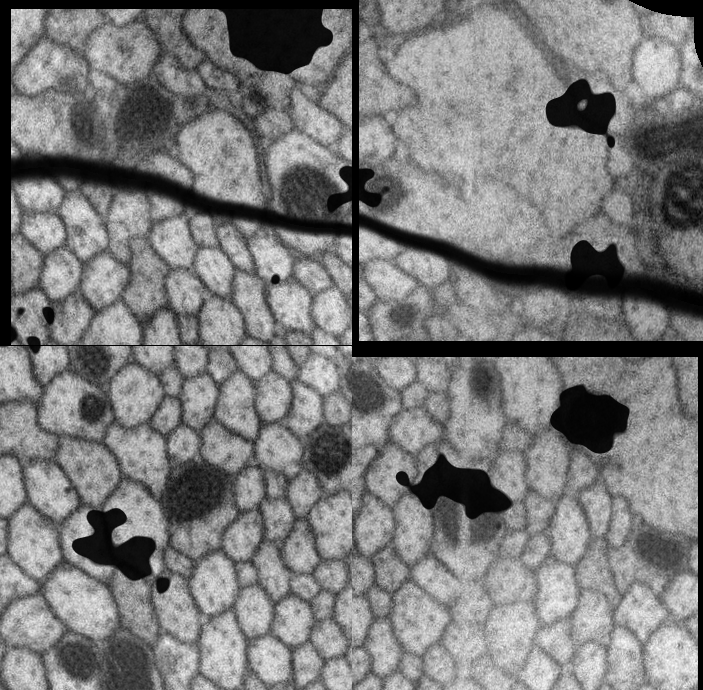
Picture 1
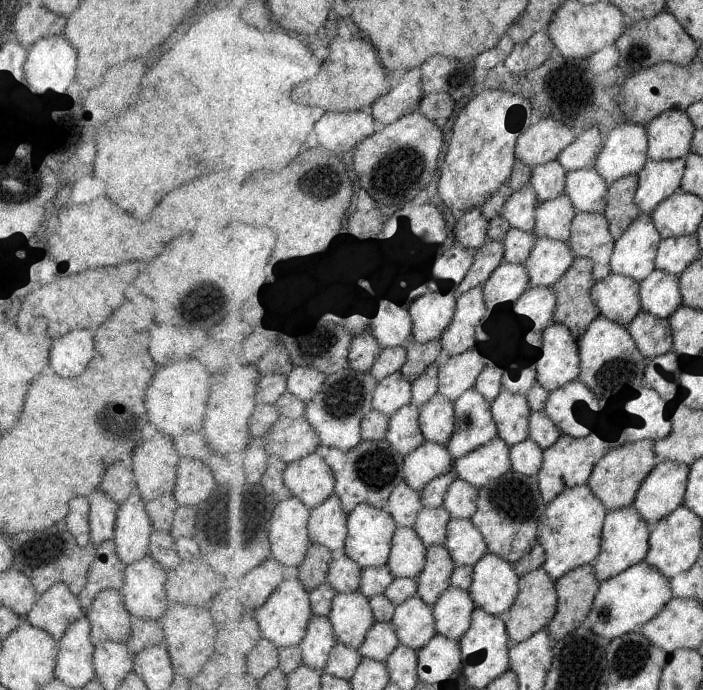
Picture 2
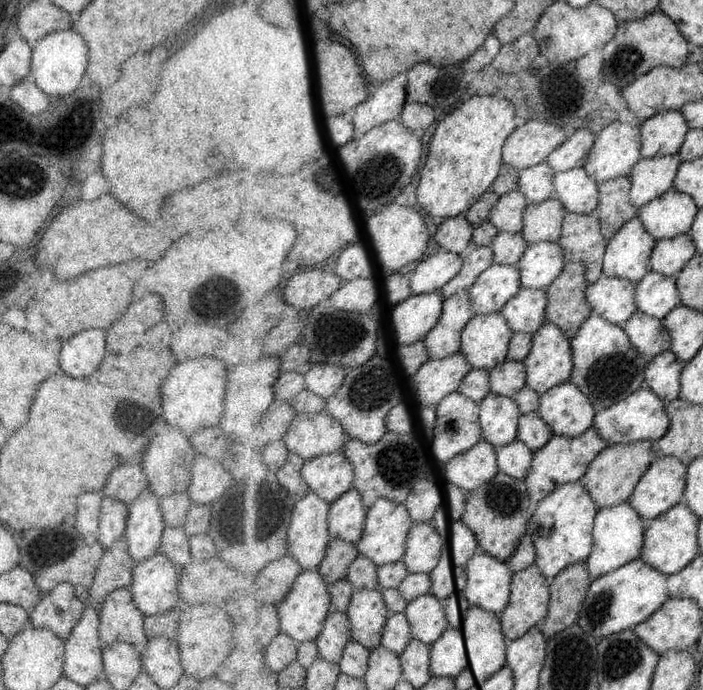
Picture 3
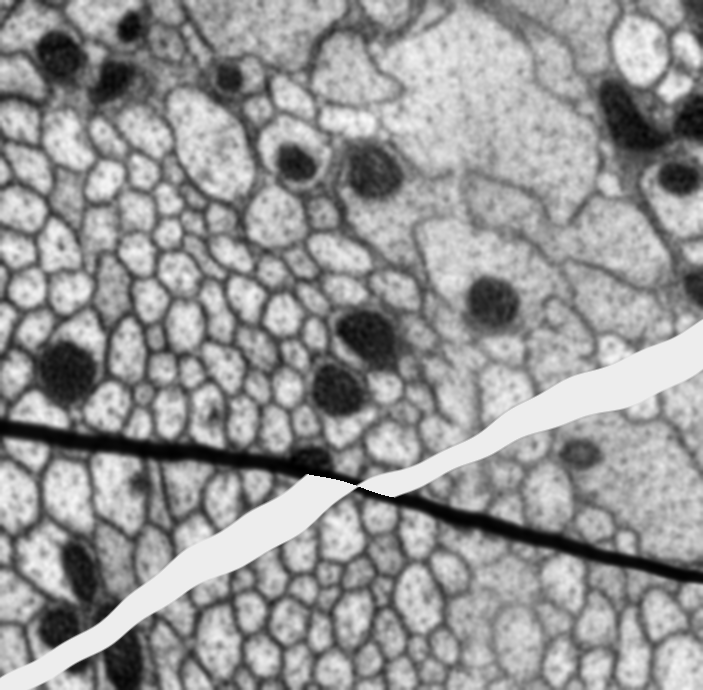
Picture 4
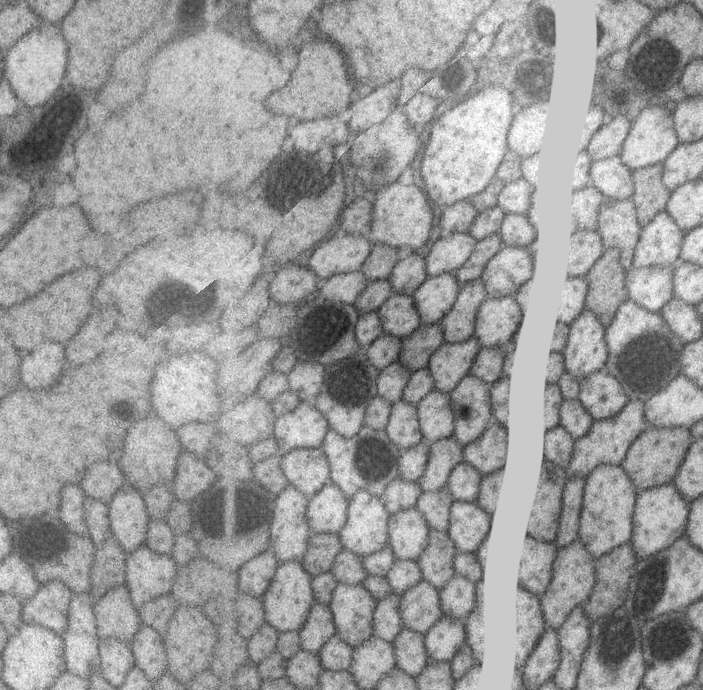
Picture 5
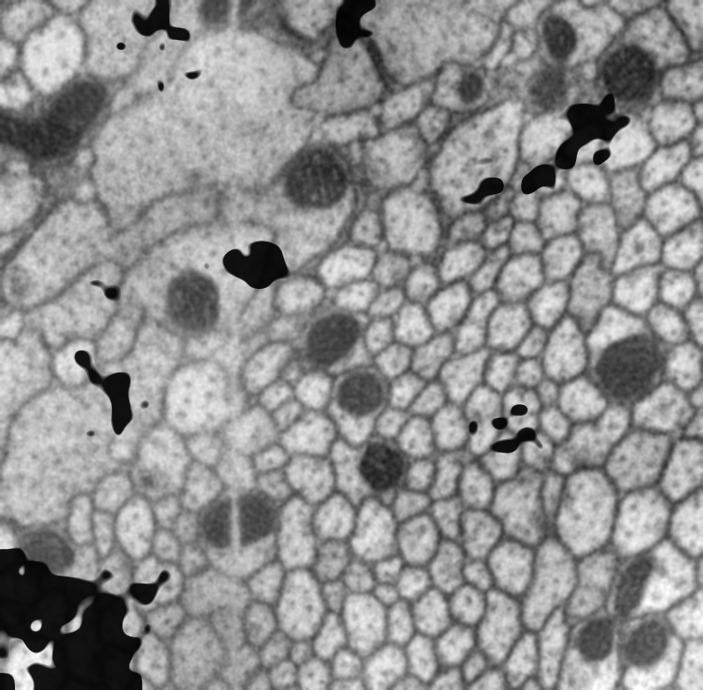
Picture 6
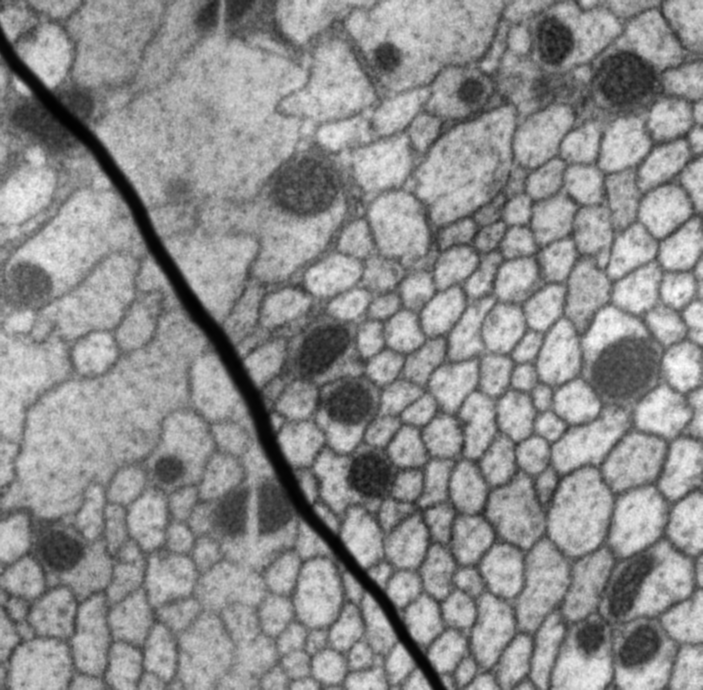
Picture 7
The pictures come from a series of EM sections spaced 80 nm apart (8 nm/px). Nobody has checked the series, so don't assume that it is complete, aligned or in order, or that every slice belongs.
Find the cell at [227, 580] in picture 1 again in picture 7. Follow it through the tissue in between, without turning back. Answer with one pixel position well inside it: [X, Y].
[505, 567]

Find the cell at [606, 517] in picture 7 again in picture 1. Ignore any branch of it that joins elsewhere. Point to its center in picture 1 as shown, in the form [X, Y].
[136, 530]

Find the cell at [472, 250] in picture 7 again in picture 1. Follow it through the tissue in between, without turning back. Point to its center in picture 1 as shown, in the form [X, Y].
[271, 263]

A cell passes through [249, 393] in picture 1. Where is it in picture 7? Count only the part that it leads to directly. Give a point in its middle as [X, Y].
[480, 412]

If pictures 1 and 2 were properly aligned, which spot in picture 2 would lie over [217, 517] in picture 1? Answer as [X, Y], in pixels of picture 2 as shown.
[487, 526]

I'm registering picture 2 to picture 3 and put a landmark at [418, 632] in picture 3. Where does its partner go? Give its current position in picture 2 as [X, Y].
[410, 634]

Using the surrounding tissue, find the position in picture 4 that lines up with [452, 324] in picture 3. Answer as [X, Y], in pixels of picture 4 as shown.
[217, 309]

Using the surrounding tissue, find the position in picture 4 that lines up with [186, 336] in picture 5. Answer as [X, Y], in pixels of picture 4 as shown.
[501, 347]

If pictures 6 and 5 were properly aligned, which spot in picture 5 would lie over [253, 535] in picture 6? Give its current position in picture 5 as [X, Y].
[247, 526]

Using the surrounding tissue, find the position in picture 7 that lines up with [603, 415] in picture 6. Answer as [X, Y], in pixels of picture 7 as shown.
[595, 420]

